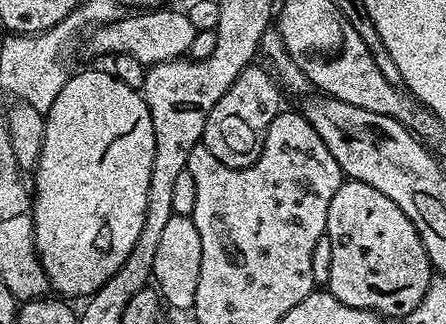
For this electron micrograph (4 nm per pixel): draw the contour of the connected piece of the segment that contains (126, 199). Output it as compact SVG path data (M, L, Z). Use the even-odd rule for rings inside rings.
M110 70L104 71L83 71L80 75L72 74L68 78L61 93L57 94L57 99L45 113L45 141L41 145L41 157L37 161L33 172L35 178L35 187L33 185L33 202L30 204L29 214L33 221L33 233L35 234L35 251L39 255L41 265L47 274L47 282L52 292L58 293L63 297L71 297L67 295L83 295L82 297L90 297L95 294L97 289L101 289L101 285L105 285L105 281L109 281L109 277L113 277L113 273L117 273L117 269L121 269L121 265L125 261L125 257L129 257L130 251L133 250L133 245L137 245L137 236L141 234L141 225L145 225L145 205L147 204L147 194L149 193L149 177L153 173L153 153L155 152L155 134L153 133L153 121L149 117L149 109L147 102L142 97L142 94L136 88L125 85L125 81L121 81Z

